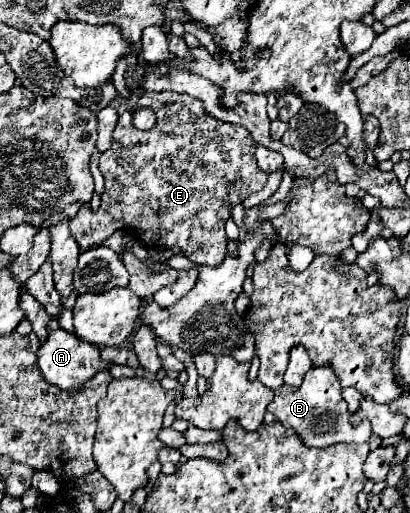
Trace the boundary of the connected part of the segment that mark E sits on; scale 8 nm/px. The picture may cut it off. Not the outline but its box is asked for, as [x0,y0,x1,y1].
[69,91,267,265]

